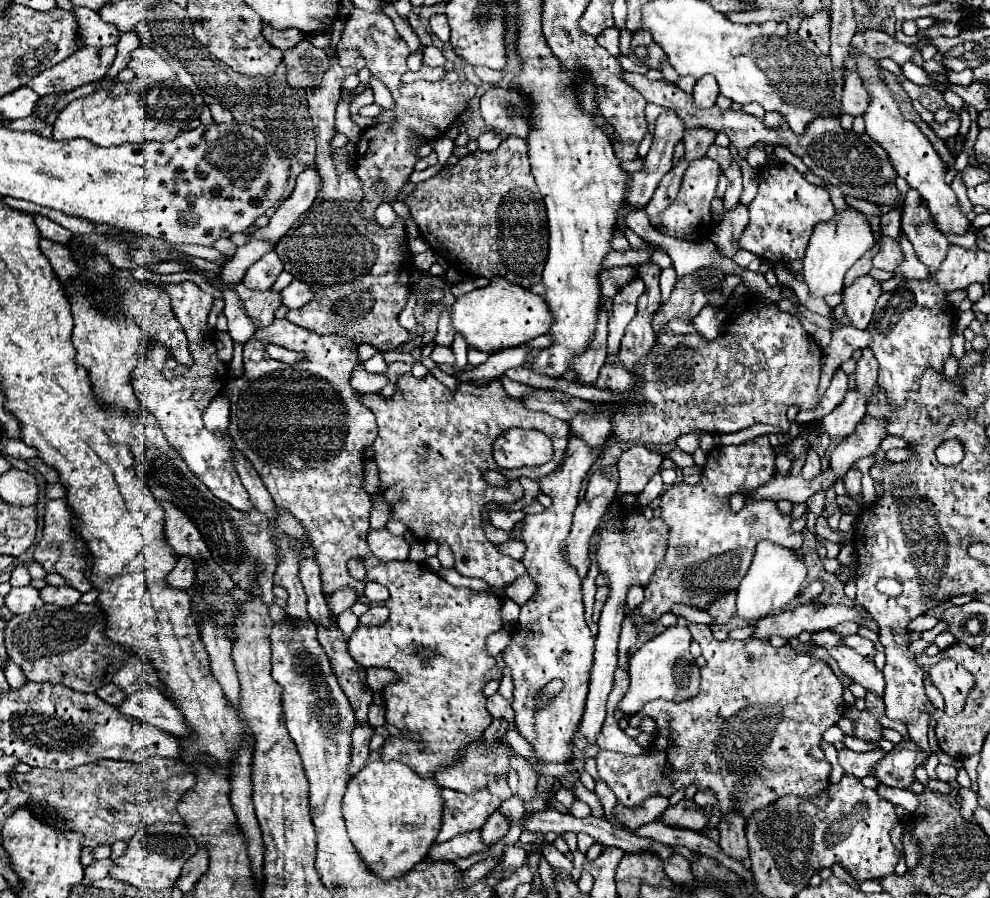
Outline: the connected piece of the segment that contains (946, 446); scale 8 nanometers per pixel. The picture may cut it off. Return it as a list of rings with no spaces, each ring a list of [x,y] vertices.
[[[947,440],[941,446],[937,446],[935,454],[941,464],[959,464],[965,456],[965,450],[963,450],[961,440]]]

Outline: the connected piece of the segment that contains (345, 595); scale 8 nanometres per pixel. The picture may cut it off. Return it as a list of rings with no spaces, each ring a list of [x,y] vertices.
[[[341,588],[341,590],[335,590],[327,600],[331,604],[331,610],[335,614],[341,614],[343,610],[351,608],[357,602],[357,592],[349,590],[349,588]]]

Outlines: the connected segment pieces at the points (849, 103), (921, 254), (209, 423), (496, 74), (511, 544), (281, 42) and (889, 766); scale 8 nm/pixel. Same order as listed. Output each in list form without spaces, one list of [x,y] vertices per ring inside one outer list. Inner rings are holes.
[[[847,72],[841,106],[845,114],[853,116],[861,116],[865,106],[869,106],[869,94],[865,94],[865,86],[861,86],[861,78],[857,78],[855,72]]]
[[[909,190],[903,206],[903,234],[913,244],[917,258],[933,272],[939,270],[945,254],[949,250],[949,240],[935,228],[931,214],[921,206],[921,196],[915,190]]]
[[[225,396],[213,398],[213,402],[205,408],[203,422],[205,422],[207,430],[225,434],[225,430],[229,426],[229,400]]]
[[[477,66],[477,68],[475,68],[475,74],[477,74],[479,80],[485,82],[485,84],[497,84],[497,82],[501,80],[501,76],[503,76],[501,70],[491,70],[491,68],[485,68],[485,66]]]
[[[509,540],[499,544],[497,547],[502,554],[517,560],[521,560],[523,554],[525,553],[525,545],[516,540]]]
[[[269,24],[263,26],[263,36],[269,44],[281,48],[281,50],[287,50],[287,48],[293,48],[299,40],[305,38],[305,34],[301,34],[301,30],[297,28],[289,28],[289,30],[275,30],[271,28]]]
[[[903,740],[893,746],[889,754],[875,766],[873,774],[881,780],[881,784],[889,784],[895,788],[907,788],[915,782],[915,768],[927,762],[925,750],[921,750],[913,740]]]

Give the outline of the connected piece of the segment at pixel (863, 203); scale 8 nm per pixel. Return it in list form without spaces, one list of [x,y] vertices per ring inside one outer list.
[[[847,196],[845,198],[853,208],[857,208],[857,210],[861,210],[863,214],[873,214],[873,216],[881,216],[881,210],[879,210],[879,206],[875,204],[875,202],[869,202],[869,200],[857,200],[857,198],[851,198],[851,196]]]

